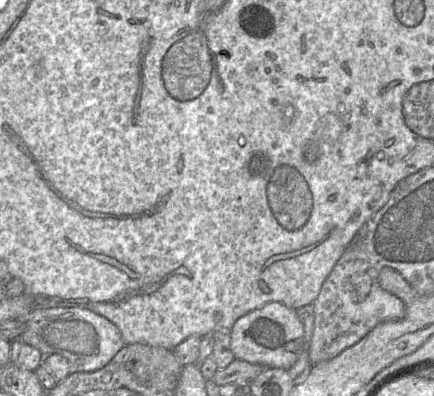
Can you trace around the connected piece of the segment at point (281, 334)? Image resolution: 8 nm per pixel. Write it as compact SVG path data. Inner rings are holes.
M269 302L239 317L230 330L231 350L235 359L260 364L267 368L288 370L304 347L304 327L295 309L282 303Z

